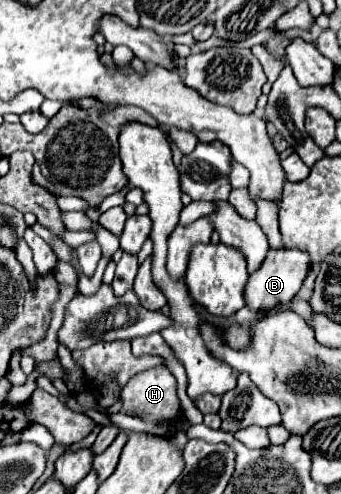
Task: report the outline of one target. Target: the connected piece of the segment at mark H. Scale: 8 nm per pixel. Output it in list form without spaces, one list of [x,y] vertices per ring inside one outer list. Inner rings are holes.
[[[165,365],[137,373],[121,389],[123,409],[137,411],[145,421],[175,423],[181,411],[177,397],[177,381]]]

